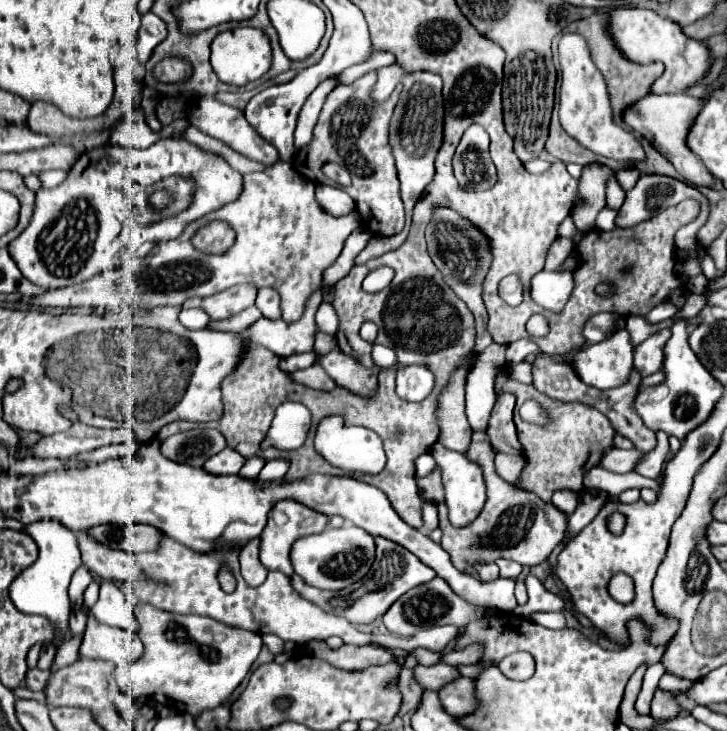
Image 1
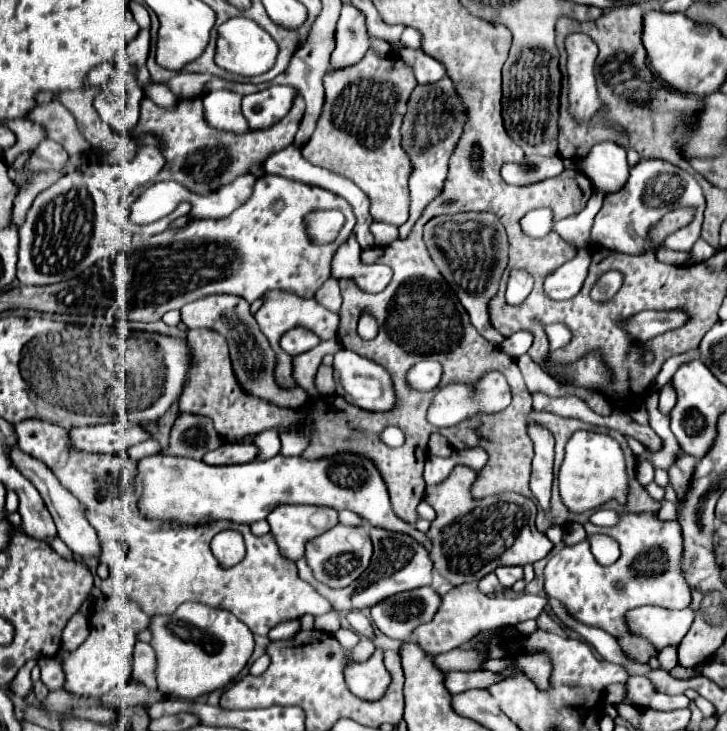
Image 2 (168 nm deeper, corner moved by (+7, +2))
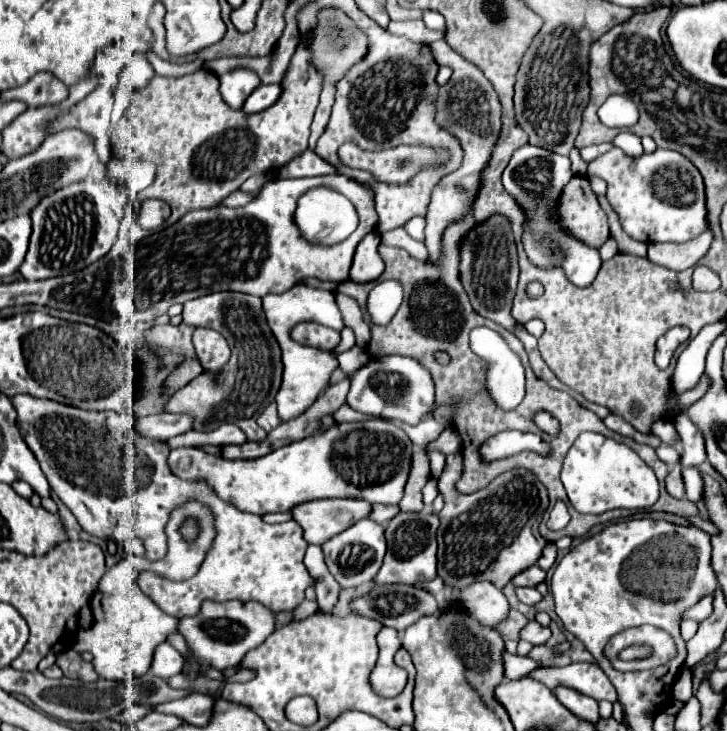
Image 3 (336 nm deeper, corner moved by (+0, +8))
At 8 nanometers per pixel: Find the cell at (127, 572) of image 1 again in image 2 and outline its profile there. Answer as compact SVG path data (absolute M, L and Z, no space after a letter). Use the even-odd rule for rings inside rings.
M12 446L12 452L10 452L10 458L12 458L12 464L36 486L36 490L40 492L40 496L44 498L44 504L48 506L52 518L54 518L54 524L58 528L58 536L60 540L74 552L76 558L80 560L88 560L88 558L98 558L102 548L100 548L100 538L96 534L96 530L90 526L90 522L86 520L86 516L80 512L80 502L76 496L72 496L68 490L64 490L64 486L60 486L58 478L52 476L52 472L44 466L44 462L36 462L36 458L32 458L32 454L24 454L20 450L20 446Z

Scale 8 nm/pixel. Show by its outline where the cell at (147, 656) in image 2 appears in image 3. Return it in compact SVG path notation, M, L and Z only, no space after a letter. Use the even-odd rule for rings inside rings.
M165 642L165 644L157 646L151 674L159 676L159 678L171 678L175 674L181 674L183 668L185 668L185 658L171 644Z

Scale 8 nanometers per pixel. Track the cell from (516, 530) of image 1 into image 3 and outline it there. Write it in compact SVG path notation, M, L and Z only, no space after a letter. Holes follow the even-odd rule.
M461 454L447 456L439 490L445 498L445 508L439 512L441 526L437 530L437 574L453 590L467 588L479 580L487 580L497 588L505 588L523 568L535 564L547 540L539 534L539 522L549 506L547 488L539 478L525 468L499 474L487 488L475 494L459 494L455 482L463 470Z

